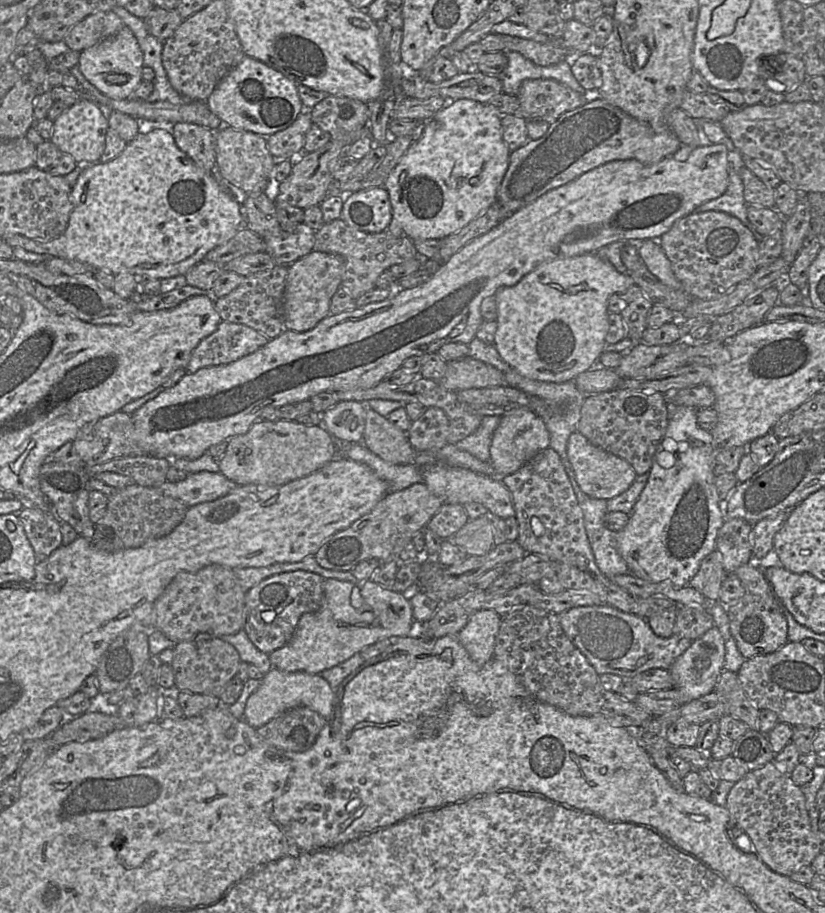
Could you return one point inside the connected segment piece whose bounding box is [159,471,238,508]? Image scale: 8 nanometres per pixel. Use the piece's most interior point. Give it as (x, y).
(202, 487)

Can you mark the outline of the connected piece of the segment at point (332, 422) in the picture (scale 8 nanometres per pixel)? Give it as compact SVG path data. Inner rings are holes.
M339 401L320 415L330 435L348 443L362 442L365 411L360 402Z

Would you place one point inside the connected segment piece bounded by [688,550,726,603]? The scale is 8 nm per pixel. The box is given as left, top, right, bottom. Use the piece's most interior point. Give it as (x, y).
(708, 579)

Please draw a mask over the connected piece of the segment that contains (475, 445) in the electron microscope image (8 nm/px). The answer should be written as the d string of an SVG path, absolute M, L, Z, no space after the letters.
M484 416L477 430L454 444L481 461L490 461L490 444L493 433L500 422L500 416Z

